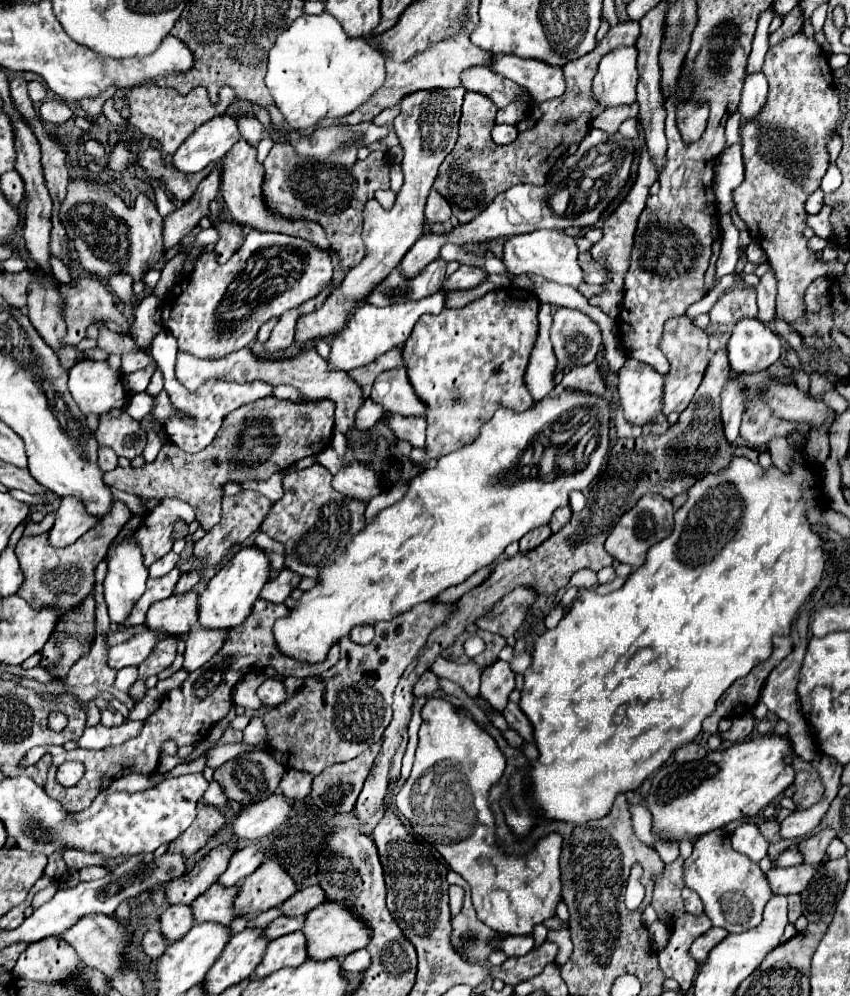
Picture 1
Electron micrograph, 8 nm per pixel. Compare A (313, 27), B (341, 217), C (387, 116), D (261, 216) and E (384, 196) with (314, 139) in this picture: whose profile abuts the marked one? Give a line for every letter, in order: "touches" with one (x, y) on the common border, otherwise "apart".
A: touches (285, 119)
B: touches (297, 154)
C: touches (380, 125)
D: apart
E: apart

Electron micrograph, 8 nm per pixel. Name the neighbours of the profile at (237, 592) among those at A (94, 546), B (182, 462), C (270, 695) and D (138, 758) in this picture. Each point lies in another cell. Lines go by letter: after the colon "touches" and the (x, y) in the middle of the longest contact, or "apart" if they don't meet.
A: apart
B: apart
C: apart
D: touches (247, 616)

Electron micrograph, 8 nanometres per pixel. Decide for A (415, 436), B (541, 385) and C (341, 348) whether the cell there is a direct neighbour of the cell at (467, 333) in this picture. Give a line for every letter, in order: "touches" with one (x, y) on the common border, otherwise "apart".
A: touches (426, 432)
B: touches (530, 355)
C: touches (419, 318)

